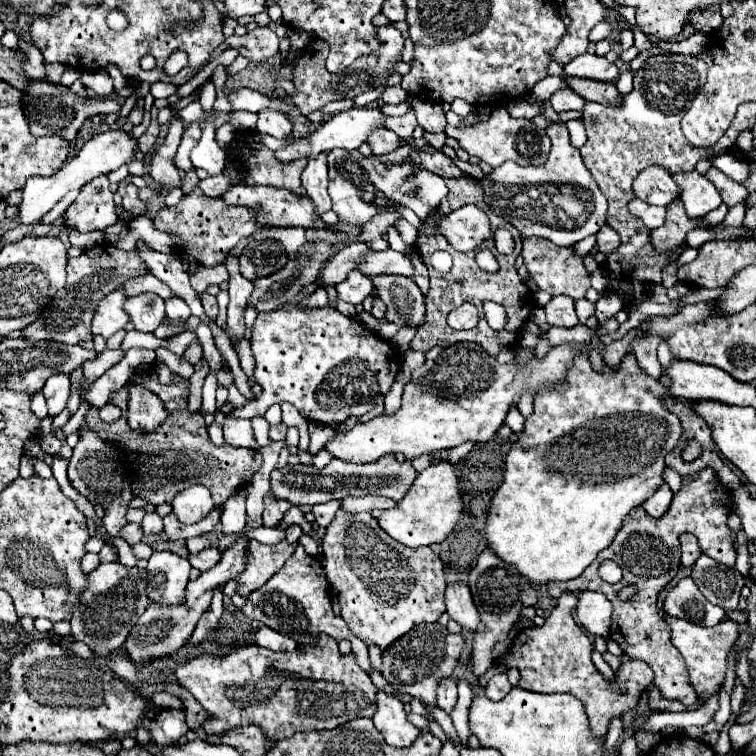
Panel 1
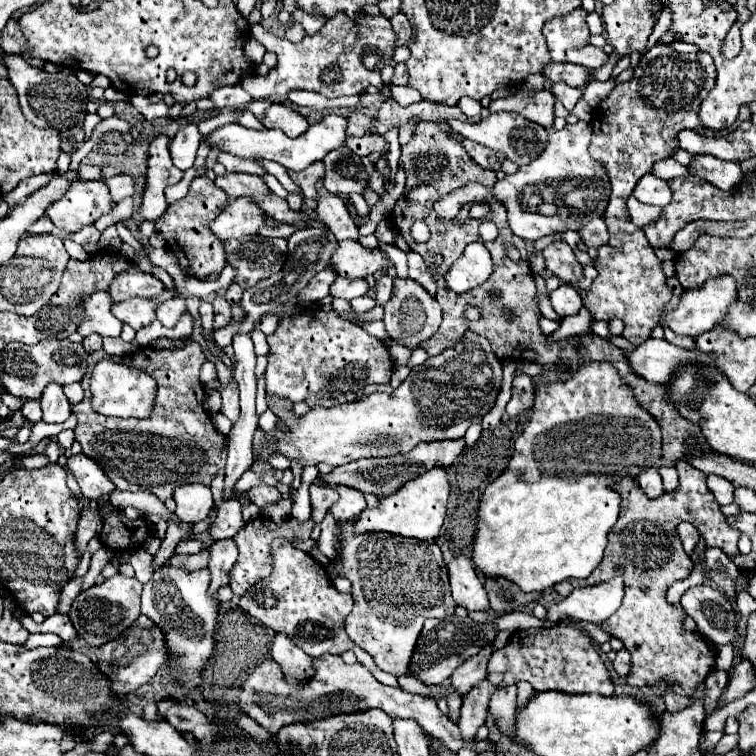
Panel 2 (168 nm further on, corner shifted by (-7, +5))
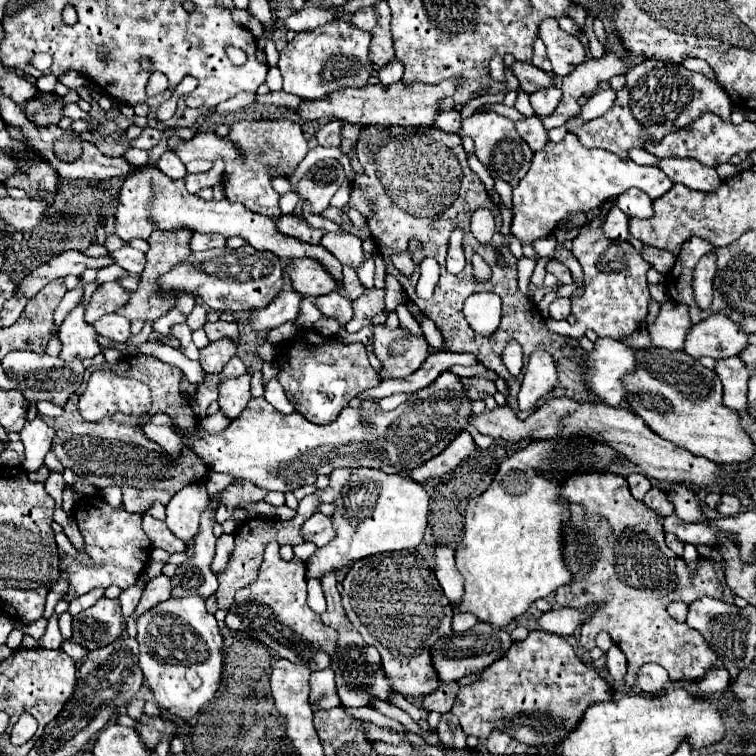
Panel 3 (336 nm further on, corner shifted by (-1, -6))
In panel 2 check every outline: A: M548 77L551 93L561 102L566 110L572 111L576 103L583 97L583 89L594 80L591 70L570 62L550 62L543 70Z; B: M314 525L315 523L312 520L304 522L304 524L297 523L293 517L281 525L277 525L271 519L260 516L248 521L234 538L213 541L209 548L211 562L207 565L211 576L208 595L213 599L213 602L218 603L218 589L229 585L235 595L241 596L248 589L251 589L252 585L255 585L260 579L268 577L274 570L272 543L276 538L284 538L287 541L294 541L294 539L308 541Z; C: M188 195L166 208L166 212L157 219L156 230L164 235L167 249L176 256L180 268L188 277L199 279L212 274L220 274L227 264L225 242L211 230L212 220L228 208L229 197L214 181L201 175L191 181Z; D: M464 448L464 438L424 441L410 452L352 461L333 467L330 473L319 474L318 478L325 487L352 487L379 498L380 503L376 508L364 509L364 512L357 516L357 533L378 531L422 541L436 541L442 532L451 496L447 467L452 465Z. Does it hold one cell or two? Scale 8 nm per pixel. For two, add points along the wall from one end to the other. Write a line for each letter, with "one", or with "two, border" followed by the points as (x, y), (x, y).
A: two, border (549, 83), (562, 81), (581, 90)
B: two, border (233, 538), (237, 549), (237, 557), (229, 571), (229, 584)
C: one
D: two, border (446, 468), (437, 464), (409, 480), (391, 495), (378, 497)

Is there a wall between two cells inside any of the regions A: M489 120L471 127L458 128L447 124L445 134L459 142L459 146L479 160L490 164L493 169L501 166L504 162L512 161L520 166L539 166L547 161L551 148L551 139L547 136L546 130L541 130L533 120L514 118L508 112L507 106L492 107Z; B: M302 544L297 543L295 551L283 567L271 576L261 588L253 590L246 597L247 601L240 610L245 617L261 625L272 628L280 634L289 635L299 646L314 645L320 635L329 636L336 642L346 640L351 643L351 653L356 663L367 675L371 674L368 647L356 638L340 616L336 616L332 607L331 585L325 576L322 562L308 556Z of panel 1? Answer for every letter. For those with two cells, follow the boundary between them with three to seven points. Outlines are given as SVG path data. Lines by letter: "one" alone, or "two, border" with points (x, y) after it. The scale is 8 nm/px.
A: one
B: one

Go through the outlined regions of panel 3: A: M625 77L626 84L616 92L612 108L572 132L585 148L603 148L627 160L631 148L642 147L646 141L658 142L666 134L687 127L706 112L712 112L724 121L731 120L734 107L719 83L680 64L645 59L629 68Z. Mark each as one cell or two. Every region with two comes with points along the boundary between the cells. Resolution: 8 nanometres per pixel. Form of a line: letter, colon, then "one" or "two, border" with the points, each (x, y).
A: one

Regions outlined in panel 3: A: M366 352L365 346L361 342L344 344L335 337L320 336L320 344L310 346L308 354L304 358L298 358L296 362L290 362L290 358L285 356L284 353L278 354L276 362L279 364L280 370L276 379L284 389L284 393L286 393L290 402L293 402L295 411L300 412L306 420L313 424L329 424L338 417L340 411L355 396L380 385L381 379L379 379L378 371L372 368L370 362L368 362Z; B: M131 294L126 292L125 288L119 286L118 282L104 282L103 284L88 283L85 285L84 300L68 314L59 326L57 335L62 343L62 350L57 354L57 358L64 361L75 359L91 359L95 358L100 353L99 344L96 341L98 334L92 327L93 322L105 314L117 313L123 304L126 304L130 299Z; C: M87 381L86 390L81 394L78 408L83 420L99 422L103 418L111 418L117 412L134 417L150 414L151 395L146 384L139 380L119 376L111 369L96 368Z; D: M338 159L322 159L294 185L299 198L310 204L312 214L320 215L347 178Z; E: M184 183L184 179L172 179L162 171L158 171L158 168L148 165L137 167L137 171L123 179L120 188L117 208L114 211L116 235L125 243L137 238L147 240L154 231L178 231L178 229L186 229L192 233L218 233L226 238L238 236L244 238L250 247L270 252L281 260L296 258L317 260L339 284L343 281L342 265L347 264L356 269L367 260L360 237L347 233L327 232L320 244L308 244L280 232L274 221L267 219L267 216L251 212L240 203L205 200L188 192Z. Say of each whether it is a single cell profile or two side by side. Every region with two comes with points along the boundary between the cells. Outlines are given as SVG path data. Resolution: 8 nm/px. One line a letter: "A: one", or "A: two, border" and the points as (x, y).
A: one
B: two, border (98, 285), (90, 294), (83, 313), (83, 319), (91, 325)
C: one
D: one
E: two, border (321, 242), (321, 245), (343, 264)

